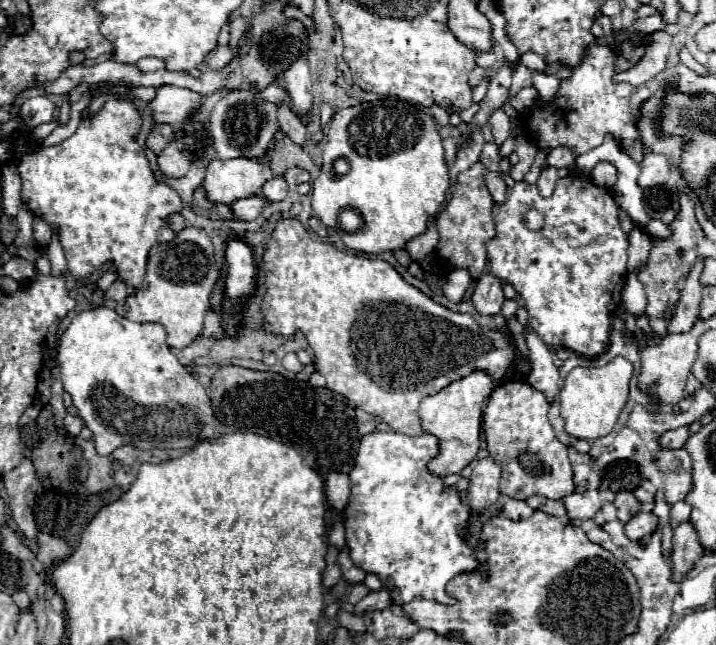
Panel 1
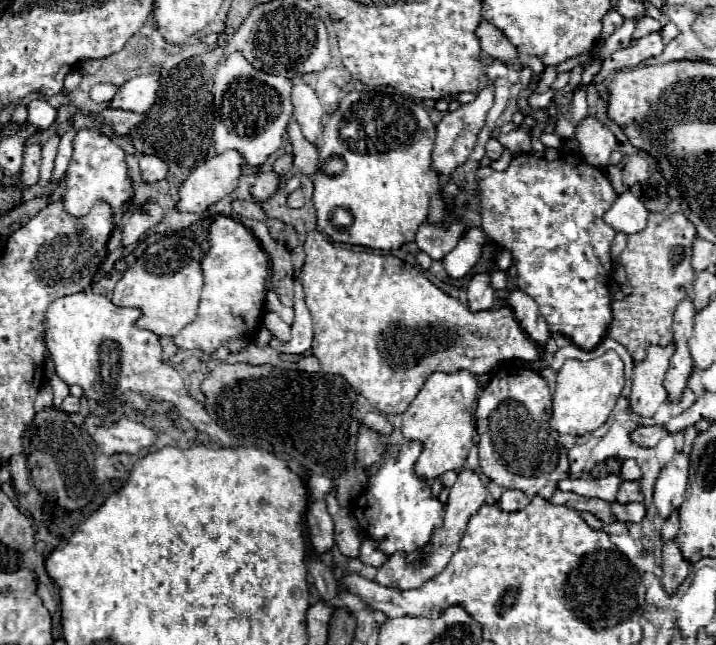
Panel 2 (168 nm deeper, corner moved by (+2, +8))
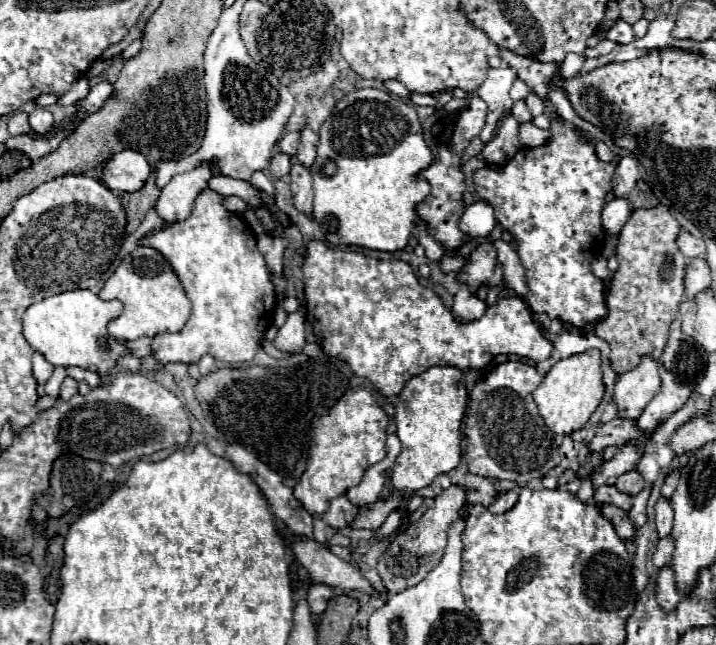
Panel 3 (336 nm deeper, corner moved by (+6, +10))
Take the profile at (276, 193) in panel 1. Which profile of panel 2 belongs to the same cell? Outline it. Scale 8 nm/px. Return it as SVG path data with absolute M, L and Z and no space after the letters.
M285 152L285 154L281 154L281 156L275 160L273 170L275 170L279 176L285 176L285 174L291 170L291 166L293 166L293 154Z

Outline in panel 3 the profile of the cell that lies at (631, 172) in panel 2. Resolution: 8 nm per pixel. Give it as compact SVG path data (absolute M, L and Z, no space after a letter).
M625 156L619 160L613 176L613 192L617 198L627 198L627 194L635 188L639 180L639 162L633 156Z

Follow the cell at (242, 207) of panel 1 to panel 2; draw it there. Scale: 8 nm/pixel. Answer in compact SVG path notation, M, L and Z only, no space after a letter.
M271 170L271 172L265 172L257 178L257 182L251 188L251 194L259 200L267 200L277 192L277 188L279 188L279 174Z

